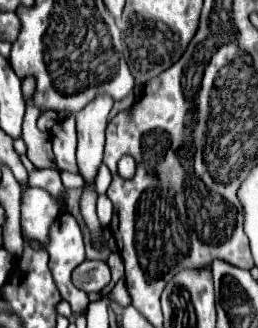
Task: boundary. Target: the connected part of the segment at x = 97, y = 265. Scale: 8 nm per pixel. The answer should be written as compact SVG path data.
M84 260L82 266L74 270L72 282L86 294L100 292L110 284L110 268L104 260Z

